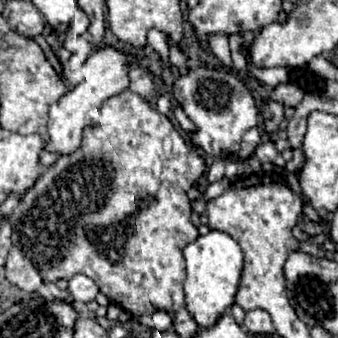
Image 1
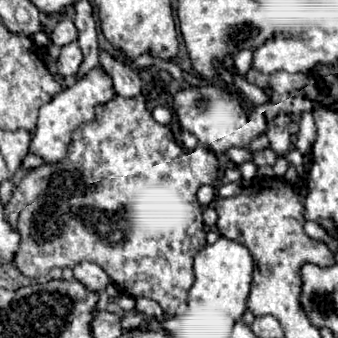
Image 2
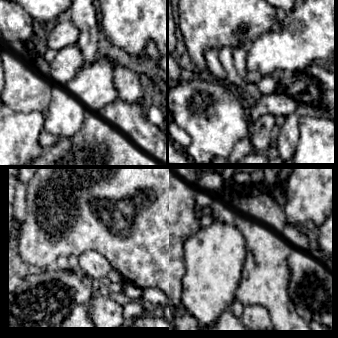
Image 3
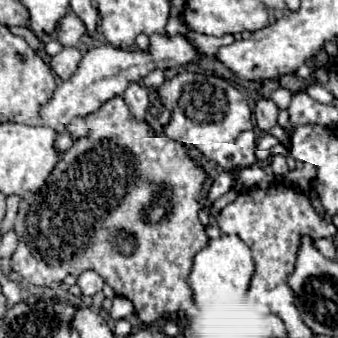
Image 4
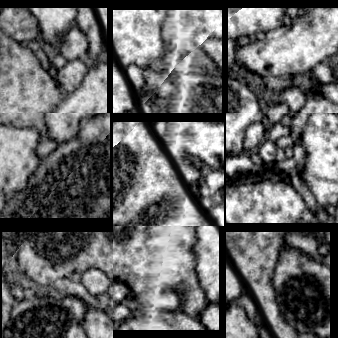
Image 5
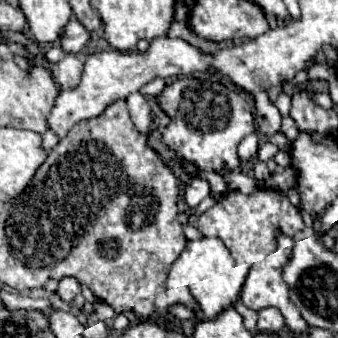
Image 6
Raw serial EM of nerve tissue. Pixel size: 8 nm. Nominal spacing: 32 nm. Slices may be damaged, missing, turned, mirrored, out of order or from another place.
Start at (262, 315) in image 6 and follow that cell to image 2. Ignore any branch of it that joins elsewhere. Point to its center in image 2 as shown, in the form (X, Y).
(268, 330)

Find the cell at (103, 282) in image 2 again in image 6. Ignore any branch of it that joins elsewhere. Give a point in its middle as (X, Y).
(69, 288)

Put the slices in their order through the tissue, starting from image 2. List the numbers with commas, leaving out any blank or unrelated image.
2, 3, 1, 5, 4, 6

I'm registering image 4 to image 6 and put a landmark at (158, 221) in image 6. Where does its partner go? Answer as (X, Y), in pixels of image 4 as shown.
(177, 217)

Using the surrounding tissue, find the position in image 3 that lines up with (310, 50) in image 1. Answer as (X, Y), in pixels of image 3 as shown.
(302, 56)

